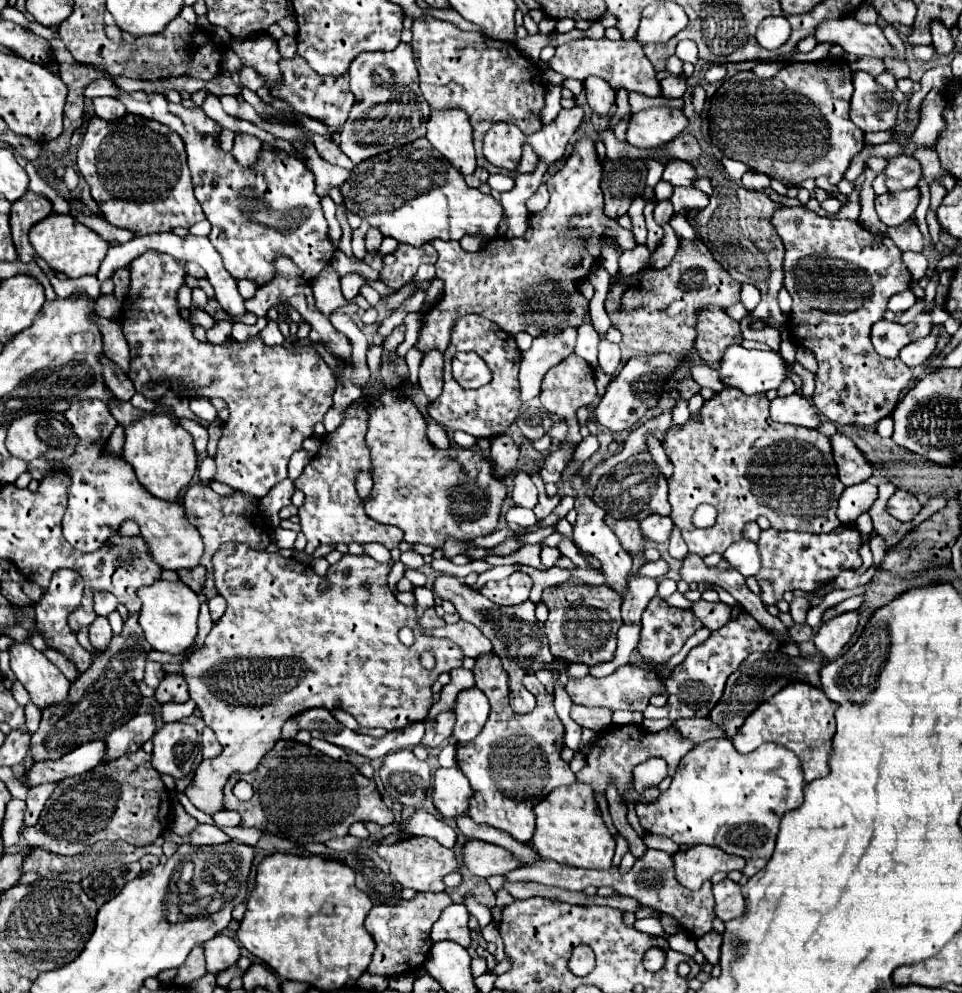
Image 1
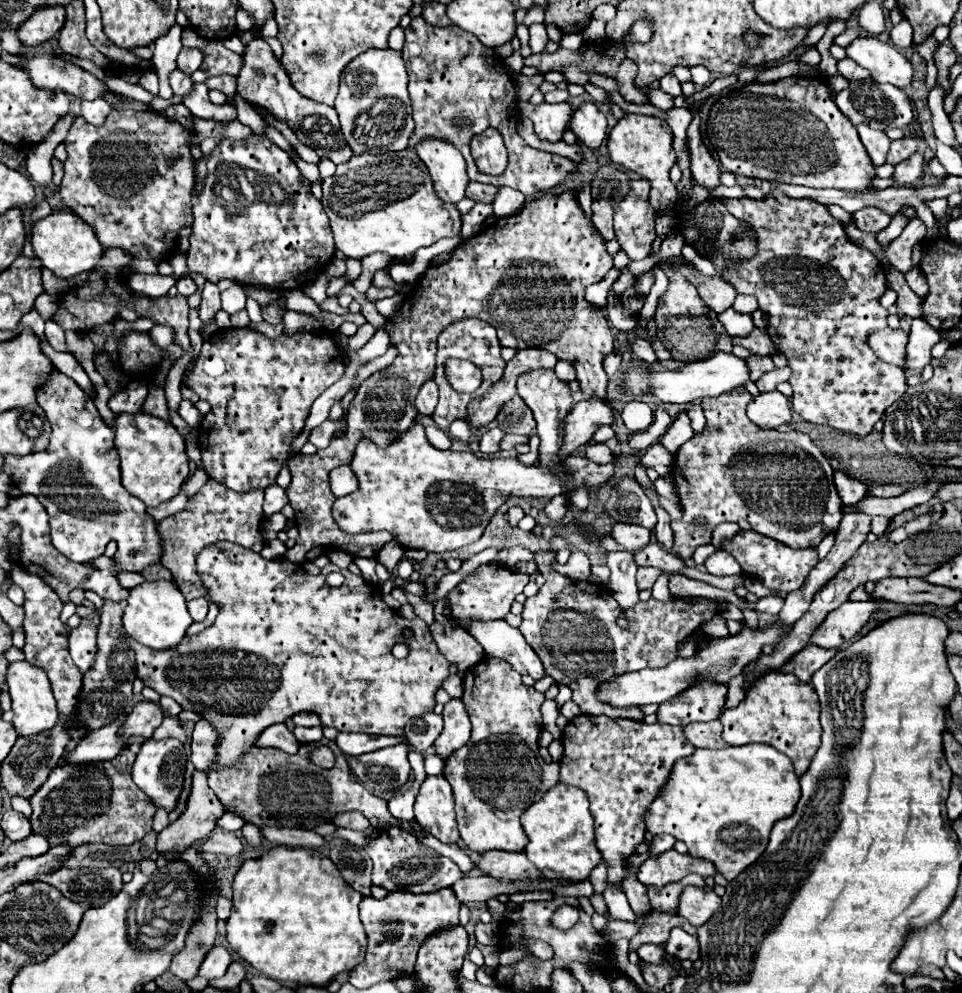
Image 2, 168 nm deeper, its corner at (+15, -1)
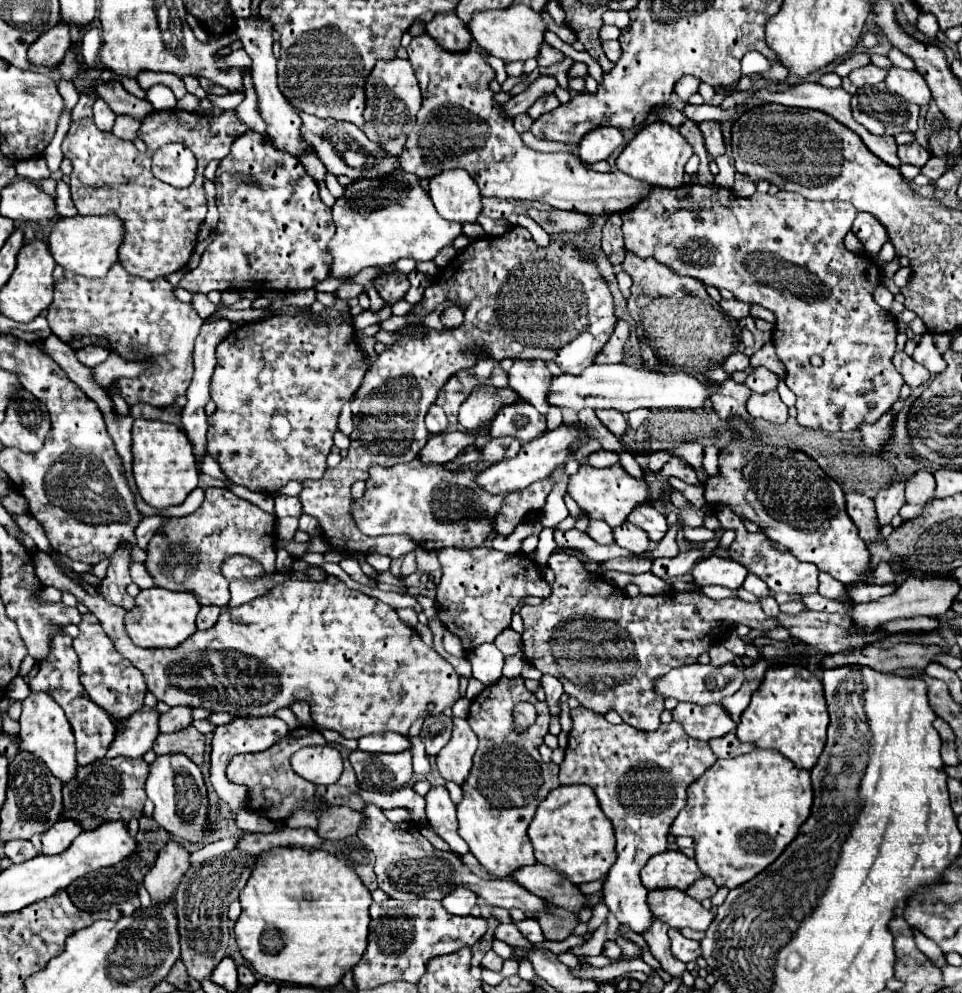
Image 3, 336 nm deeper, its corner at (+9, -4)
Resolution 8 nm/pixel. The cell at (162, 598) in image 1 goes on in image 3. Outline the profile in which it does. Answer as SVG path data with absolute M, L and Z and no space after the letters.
M163 587L143 589L135 597L135 607L125 615L125 627L131 641L139 647L177 647L195 633L195 617L201 605L187 591L169 591Z

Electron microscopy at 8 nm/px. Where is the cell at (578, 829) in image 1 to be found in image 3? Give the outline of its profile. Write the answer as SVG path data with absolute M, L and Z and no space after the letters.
M571 785L551 791L537 807L529 825L529 839L535 849L535 859L575 885L603 879L611 863L615 863L615 835L611 821L599 811L599 803L595 803L595 795L591 795L587 785Z

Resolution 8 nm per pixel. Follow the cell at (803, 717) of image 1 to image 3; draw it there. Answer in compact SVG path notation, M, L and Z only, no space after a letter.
M785 665L767 671L761 687L751 697L749 707L741 713L735 735L743 743L753 743L761 749L775 749L791 759L801 769L813 769L827 739L827 705L821 681L801 665Z

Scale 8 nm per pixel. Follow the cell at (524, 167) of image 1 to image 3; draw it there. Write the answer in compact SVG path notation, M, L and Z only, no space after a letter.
M423 33L423 35L411 39L407 51L409 51L409 63L413 65L417 81L419 81L419 87L421 87L421 93L423 93L423 105L421 105L421 109L419 109L419 113L417 113L415 129L413 129L413 133L409 135L409 139L407 139L407 143L405 143L405 149L403 149L401 157L399 157L399 163L401 163L401 167L403 167L405 171L415 173L415 175L419 175L419 177L423 177L423 179L425 179L425 177L429 179L431 175L437 175L439 171L445 171L445 169L457 169L457 167L459 167L459 169L465 169L465 171L467 171L467 173L477 181L477 185L479 185L479 189L481 189L481 195L485 195L485 197L531 199L531 201L547 203L547 205L557 207L557 209L583 211L583 213L589 213L589 215L603 215L603 213L619 213L619 211L625 211L627 207L633 207L633 205L635 205L643 195L647 195L647 191L649 191L651 185L647 185L647 183L643 183L643 181L639 181L639 179L631 179L629 175L625 175L625 173L621 173L621 171L615 171L615 173L595 173L595 171L585 169L585 167L581 165L579 157L573 155L573 153L539 153L539 151L529 149L529 147L521 141L521 135L515 131L515 127L513 127L513 119L507 117L507 115L503 113L503 107L493 99L495 93L489 89L489 85L491 85L491 81L495 79L495 71L493 71L493 67L487 63L489 53L483 51L483 47L479 47L479 43L473 43L473 41L471 41L469 47L467 47L465 51L447 51L447 49L443 49L435 39L431 39L431 35Z

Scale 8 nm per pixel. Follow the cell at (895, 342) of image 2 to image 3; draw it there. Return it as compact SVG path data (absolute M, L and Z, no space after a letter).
M897 351L893 355L893 365L903 375L905 383L911 387L919 387L919 385L927 383L931 377L929 371L923 365L919 365L913 357L909 357L905 351Z

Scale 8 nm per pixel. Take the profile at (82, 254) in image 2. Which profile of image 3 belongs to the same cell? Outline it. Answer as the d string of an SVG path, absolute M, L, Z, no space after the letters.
M113 213L109 215L77 215L77 217L61 217L53 223L49 233L49 251L57 265L65 271L85 275L85 277L103 277L111 263L117 261L117 247L123 237L121 219Z

